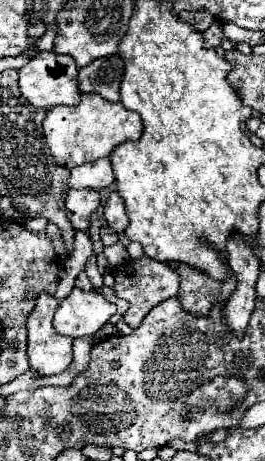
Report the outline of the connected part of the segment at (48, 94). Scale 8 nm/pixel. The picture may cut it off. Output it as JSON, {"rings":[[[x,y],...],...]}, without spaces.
{"rings":[[[40,52],[32,58],[20,72],[20,92],[22,96],[36,108],[52,108],[52,106],[76,106],[80,102],[78,90],[78,68],[72,56],[56,54],[56,52]]]}

